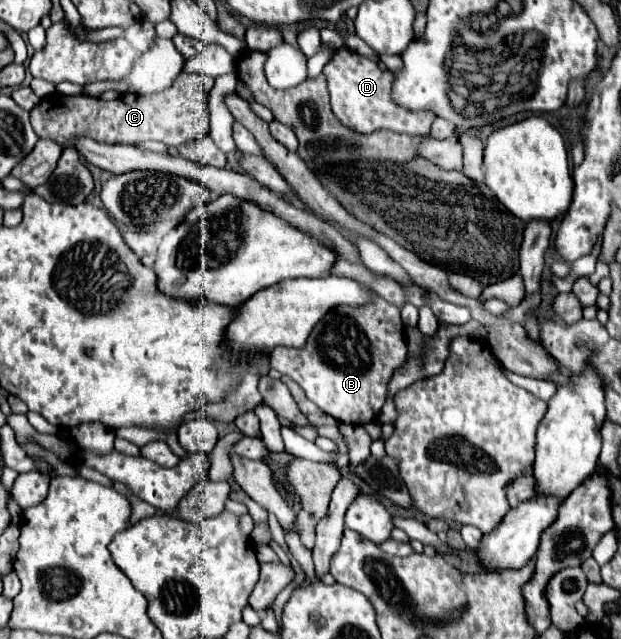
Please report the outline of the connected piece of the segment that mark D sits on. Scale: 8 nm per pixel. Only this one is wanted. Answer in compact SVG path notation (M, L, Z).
M341 47L337 49L333 61L325 65L323 75L327 77L327 85L329 85L333 115L341 121L341 125L349 127L351 131L357 131L361 135L367 135L369 131L377 131L377 129L391 129L407 135L429 133L435 115L431 111L407 111L395 105L391 99L393 75L391 71L381 71L373 59Z

